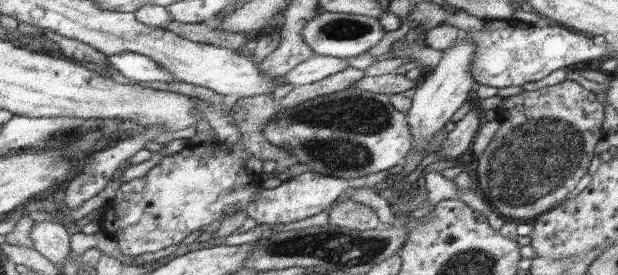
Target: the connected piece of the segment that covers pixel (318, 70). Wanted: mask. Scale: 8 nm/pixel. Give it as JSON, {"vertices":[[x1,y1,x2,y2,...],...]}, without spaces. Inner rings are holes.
{"vertices":[[315,55,301,64,297,64,293,70,284,74,284,80,288,84,307,85,319,82,324,78,333,76,333,74,341,72,348,67,346,58,335,58,333,56]]}

